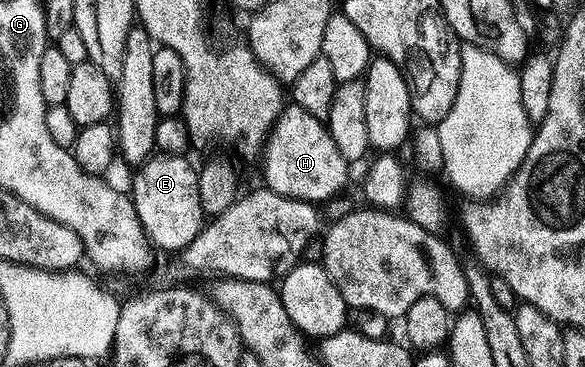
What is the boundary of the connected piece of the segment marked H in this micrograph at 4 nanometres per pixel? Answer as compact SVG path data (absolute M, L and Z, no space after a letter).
M294 103L284 107L280 117L272 123L272 131L262 149L263 160L263 183L271 192L309 202L321 202L338 195L348 180L350 168L350 161L342 158L338 146L334 146L325 121L314 118L314 114L306 114L306 110Z

